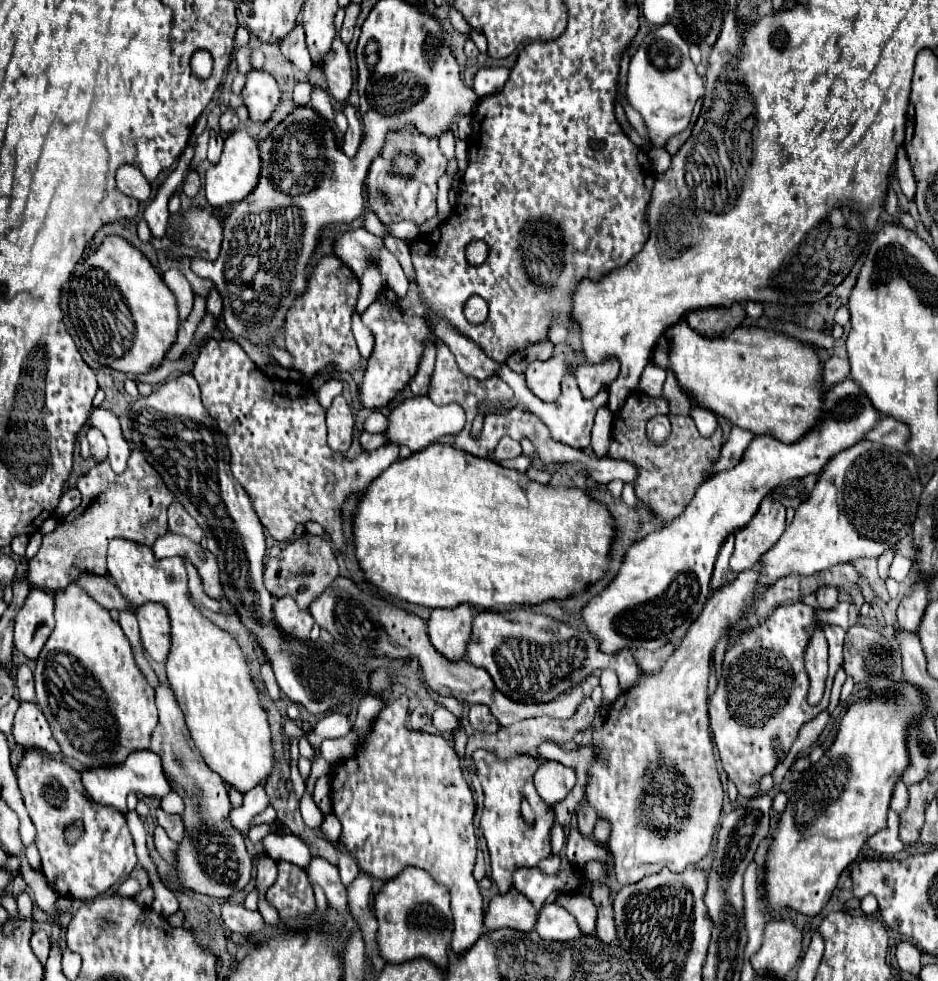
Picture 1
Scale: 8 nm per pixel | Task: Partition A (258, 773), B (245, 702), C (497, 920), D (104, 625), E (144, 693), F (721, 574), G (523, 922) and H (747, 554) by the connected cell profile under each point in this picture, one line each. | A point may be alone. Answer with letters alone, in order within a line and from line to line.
A B
C G
D E
F
H

